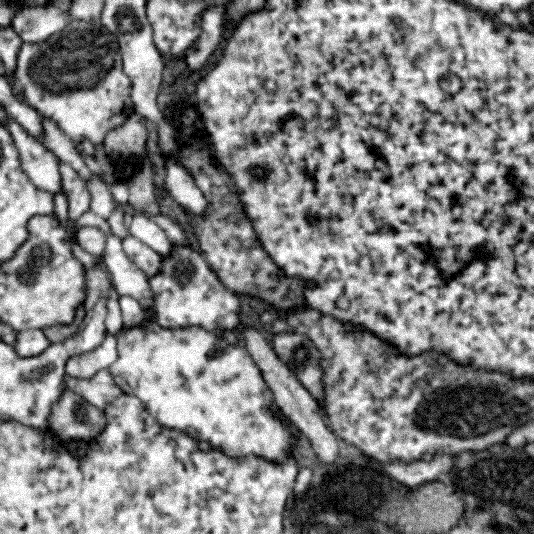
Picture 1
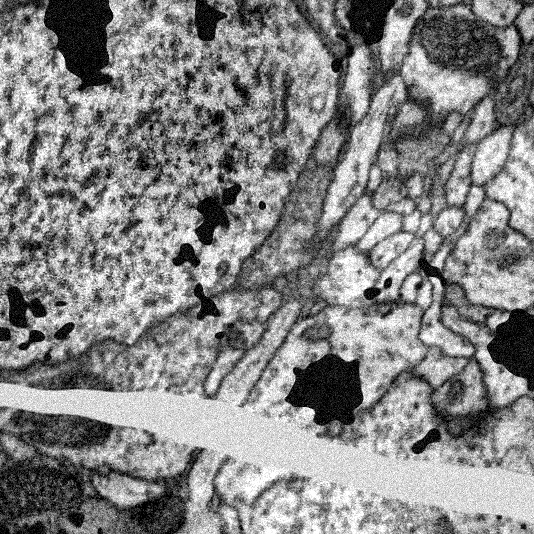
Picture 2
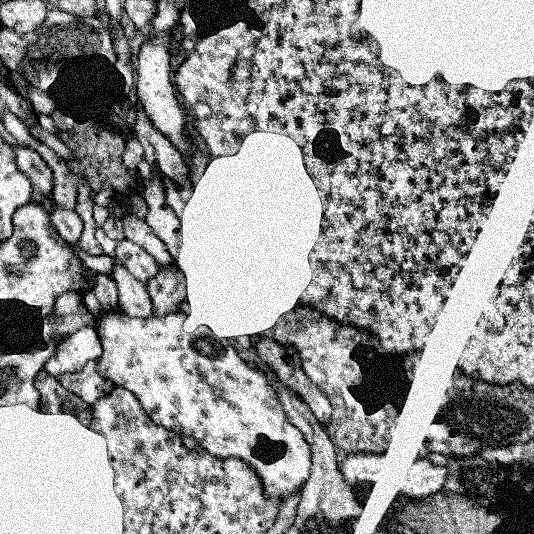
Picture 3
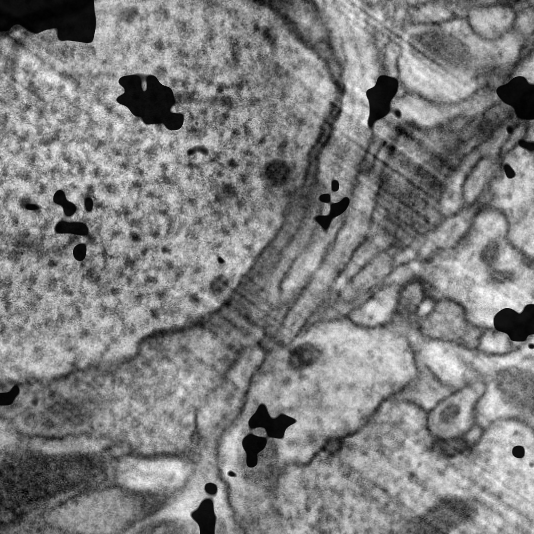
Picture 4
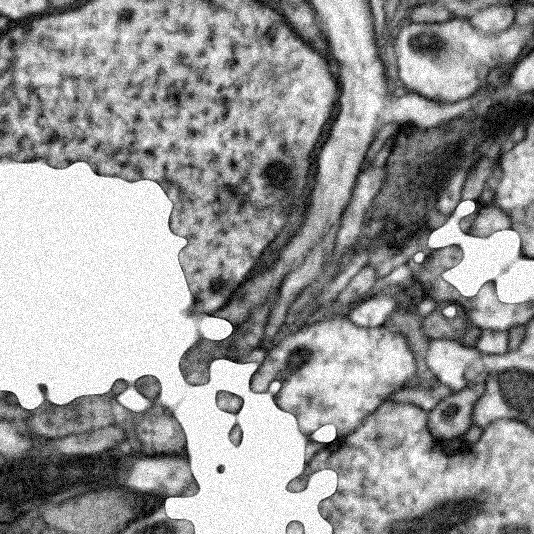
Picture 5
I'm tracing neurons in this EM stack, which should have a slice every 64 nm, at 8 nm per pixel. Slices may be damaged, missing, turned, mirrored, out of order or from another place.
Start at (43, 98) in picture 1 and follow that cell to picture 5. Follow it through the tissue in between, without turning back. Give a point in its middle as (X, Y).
(447, 61)

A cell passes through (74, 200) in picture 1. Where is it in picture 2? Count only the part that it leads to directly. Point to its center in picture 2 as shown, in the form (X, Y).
(455, 188)

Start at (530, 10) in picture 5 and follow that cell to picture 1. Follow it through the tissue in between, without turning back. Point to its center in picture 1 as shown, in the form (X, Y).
(8, 43)

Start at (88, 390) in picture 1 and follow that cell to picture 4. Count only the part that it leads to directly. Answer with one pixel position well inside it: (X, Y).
(426, 391)

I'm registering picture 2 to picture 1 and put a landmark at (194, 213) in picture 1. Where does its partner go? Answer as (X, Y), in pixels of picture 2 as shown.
(340, 206)

